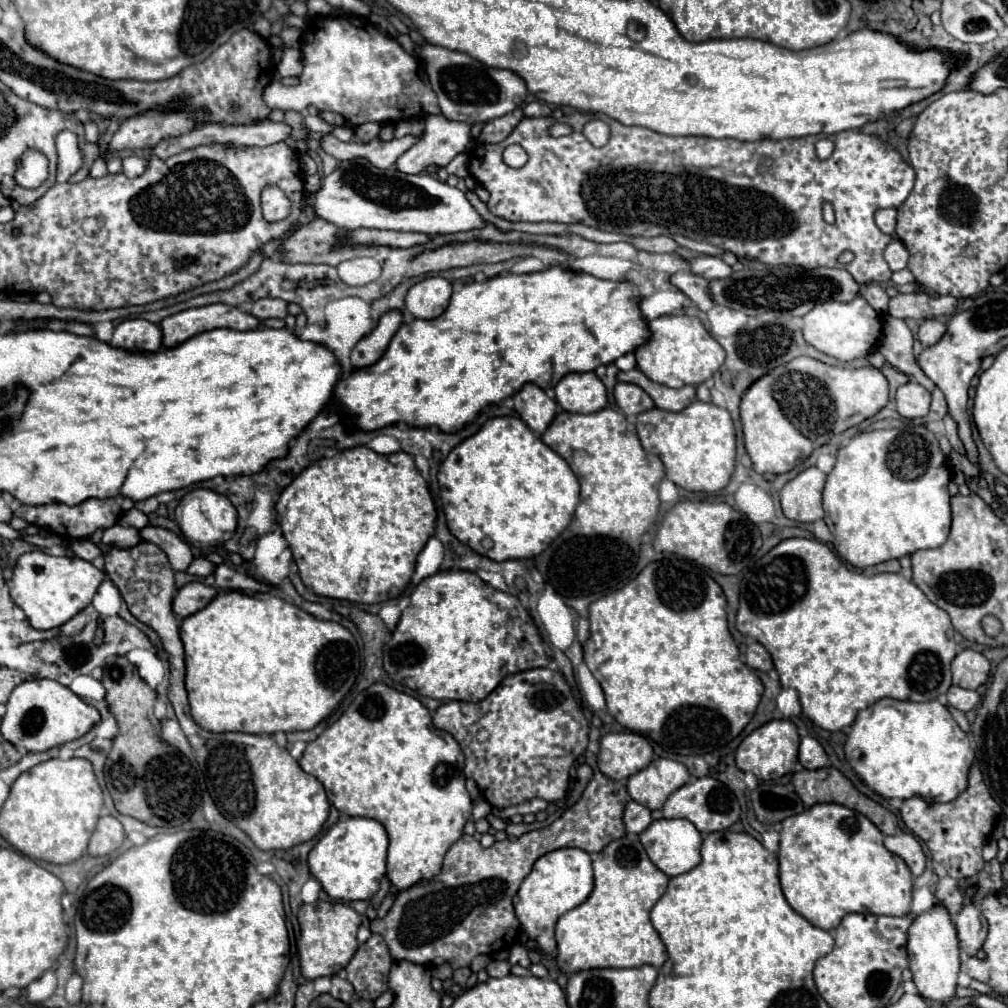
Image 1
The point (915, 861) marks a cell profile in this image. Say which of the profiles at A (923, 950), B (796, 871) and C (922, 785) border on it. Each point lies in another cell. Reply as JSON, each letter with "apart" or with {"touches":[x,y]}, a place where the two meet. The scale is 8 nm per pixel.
{"A":"apart","B":{"touches":[898,856]},"C":"apart"}

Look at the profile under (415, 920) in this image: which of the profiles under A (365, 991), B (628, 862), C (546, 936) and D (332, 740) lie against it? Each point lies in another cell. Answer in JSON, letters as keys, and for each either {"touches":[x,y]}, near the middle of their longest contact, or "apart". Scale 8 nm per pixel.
{"A":{"touches":[385,943]},"B":{"touches":[610,842]},"C":{"touches":[531,870]},"D":{"touches":[440,869]}}

